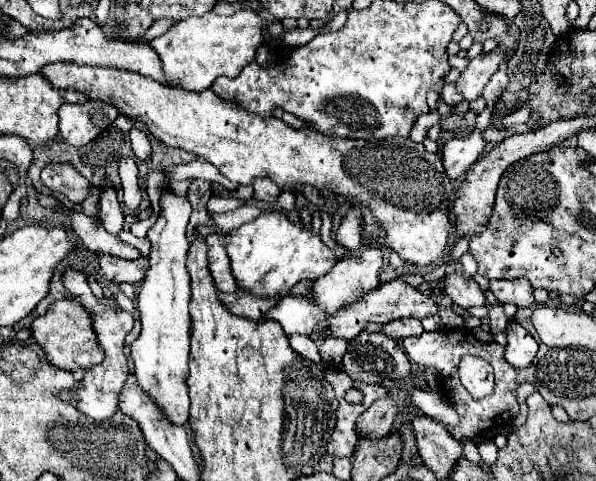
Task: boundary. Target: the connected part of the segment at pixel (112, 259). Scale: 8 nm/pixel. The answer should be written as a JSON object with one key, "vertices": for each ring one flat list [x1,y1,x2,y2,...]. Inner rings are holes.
{"vertices":[[103,254,99,262,103,262,103,276,105,282,109,284,121,284,121,282,139,284,143,282,143,276,147,272,147,256,139,256,135,260,123,260,111,254]]}

